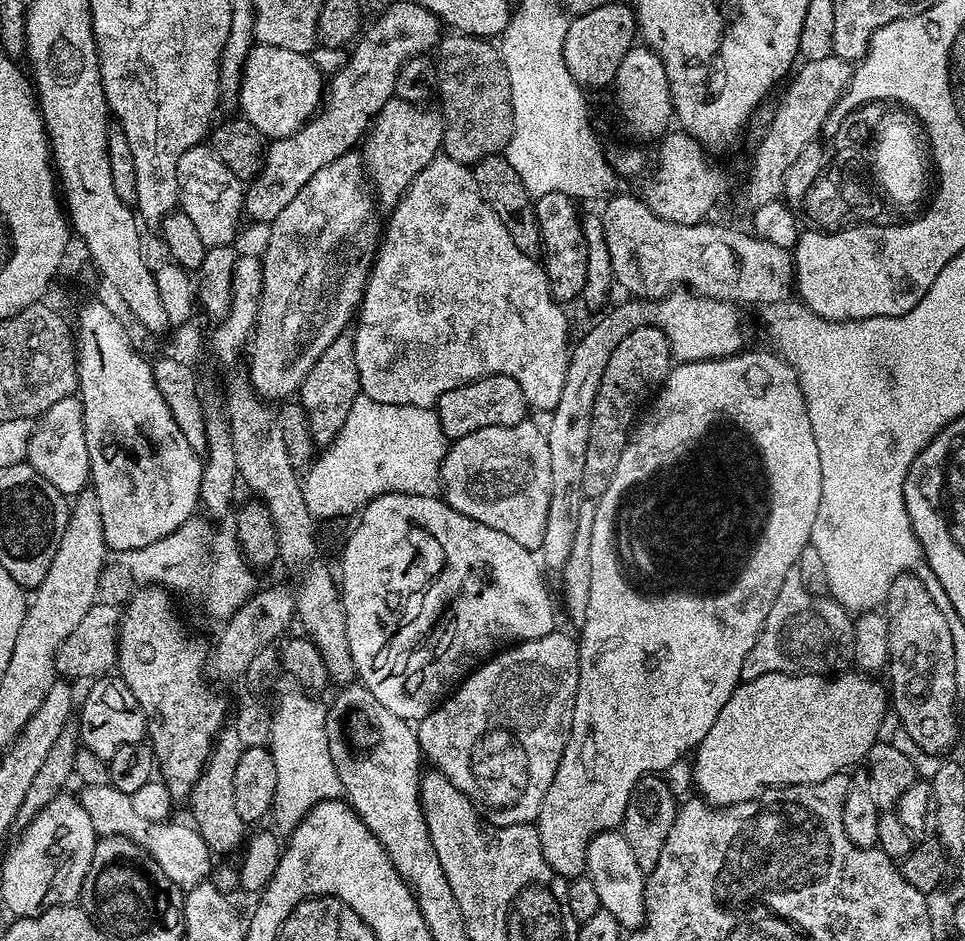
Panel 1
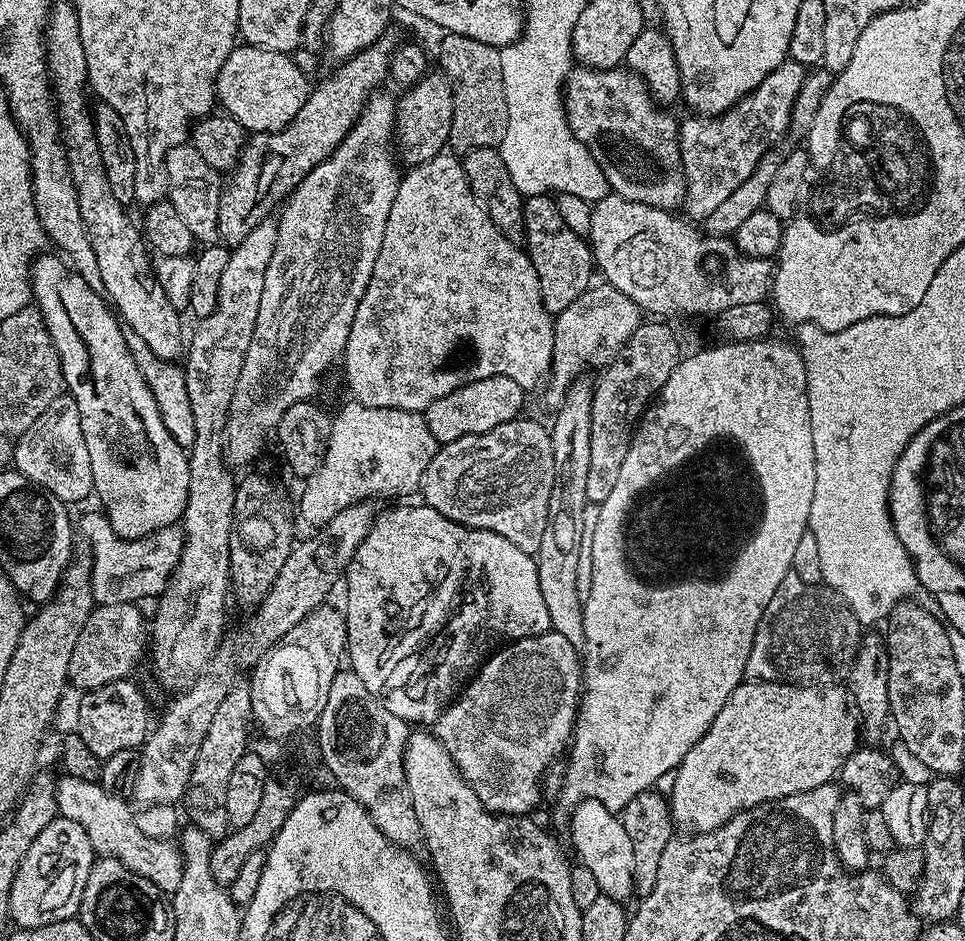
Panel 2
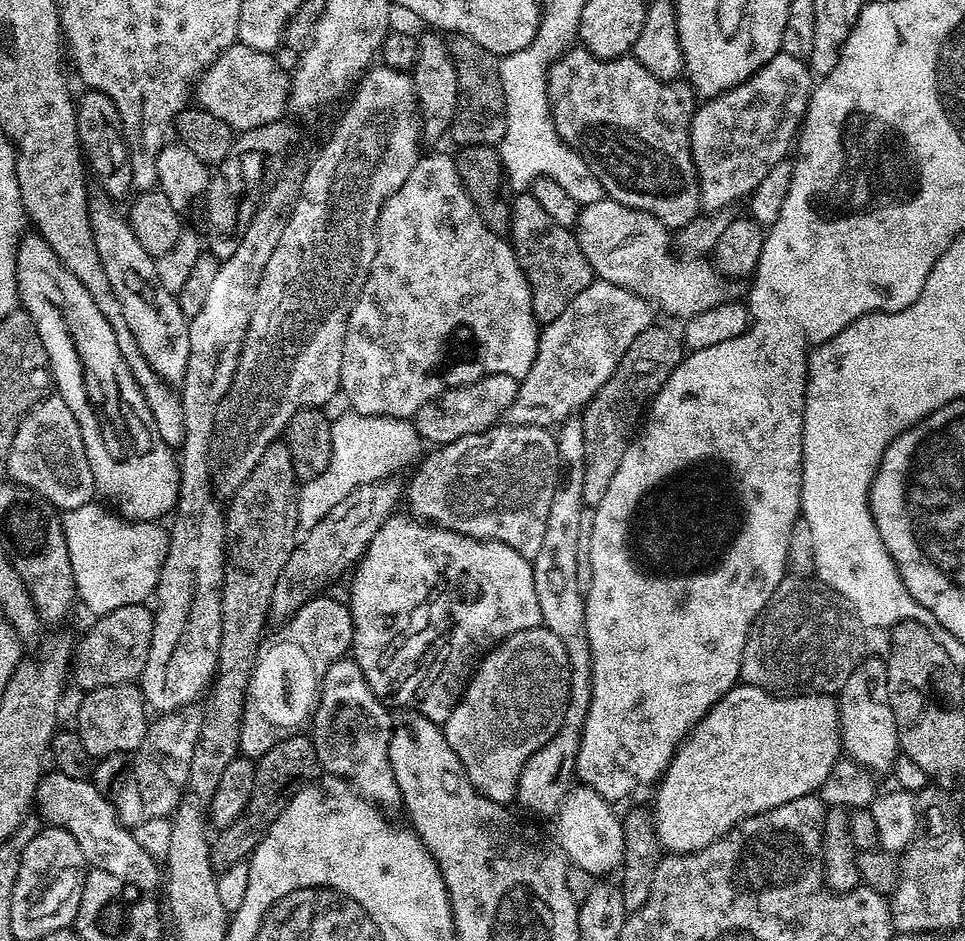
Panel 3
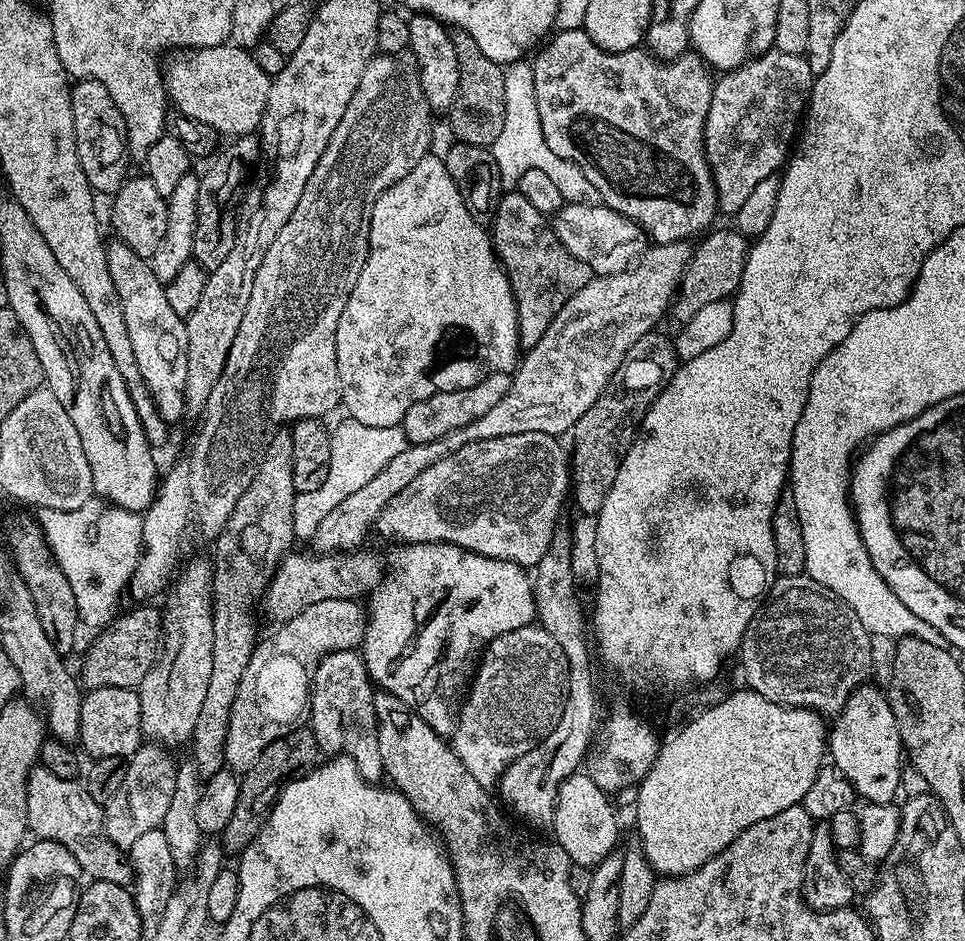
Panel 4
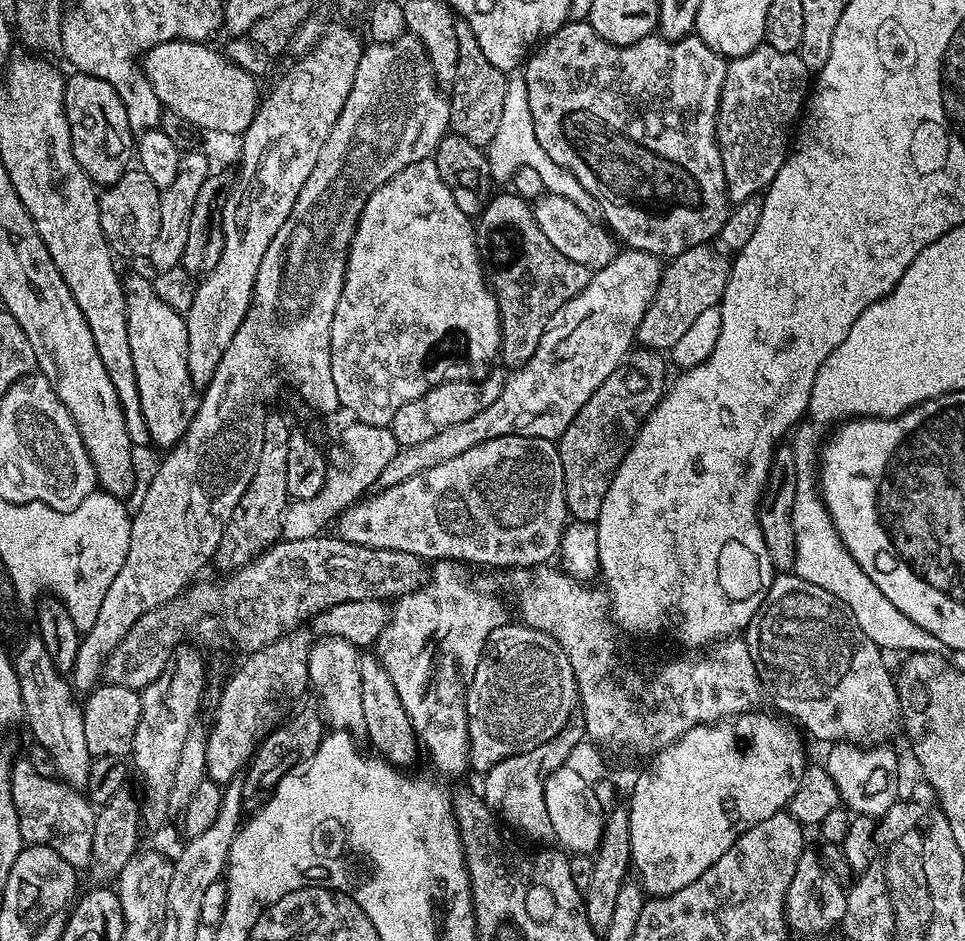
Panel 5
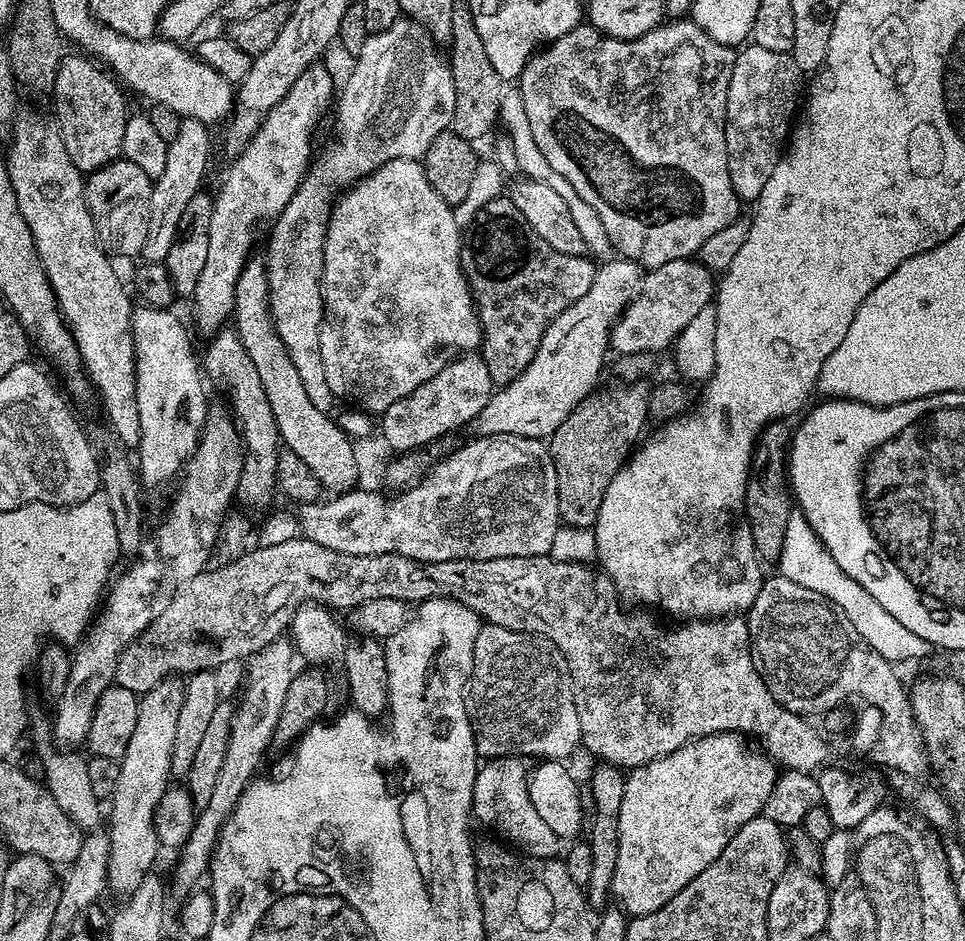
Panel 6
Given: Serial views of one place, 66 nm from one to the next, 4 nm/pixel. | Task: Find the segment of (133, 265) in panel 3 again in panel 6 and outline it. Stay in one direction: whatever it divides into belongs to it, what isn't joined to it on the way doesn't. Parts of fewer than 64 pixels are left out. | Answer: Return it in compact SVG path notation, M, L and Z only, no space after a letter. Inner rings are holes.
M147 306L132 309L138 422L142 422L138 479L145 489L164 488L183 473L184 465L198 446L210 411L208 396L204 393L205 381L198 367L198 352L192 349L192 340L183 322L172 314Z

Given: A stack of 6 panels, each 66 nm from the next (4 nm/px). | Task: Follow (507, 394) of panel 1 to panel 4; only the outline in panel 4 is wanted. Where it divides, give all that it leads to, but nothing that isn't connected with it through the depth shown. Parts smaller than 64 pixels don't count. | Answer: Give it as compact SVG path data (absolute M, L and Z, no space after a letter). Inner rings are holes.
M494 371L484 375L488 376L482 377L477 384L472 384L469 388L452 388L449 392L438 390L422 402L414 402L414 406L406 410L402 421L404 436L409 444L421 444L434 438L442 438L442 434L450 434L450 430L458 430L462 426L470 426L470 422L482 418L482 414L494 410L494 406L498 406L498 402L506 398L512 385L512 376L506 372Z

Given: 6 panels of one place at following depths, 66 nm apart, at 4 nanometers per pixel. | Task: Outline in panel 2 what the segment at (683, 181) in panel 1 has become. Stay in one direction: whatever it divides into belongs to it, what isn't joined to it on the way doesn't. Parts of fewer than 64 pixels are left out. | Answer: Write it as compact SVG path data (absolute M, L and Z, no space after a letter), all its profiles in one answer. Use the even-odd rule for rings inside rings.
M784 61L742 99L714 117L693 116L680 123L680 166L684 170L685 215L703 222L750 178L758 162L789 133L796 96L807 71L805 65Z

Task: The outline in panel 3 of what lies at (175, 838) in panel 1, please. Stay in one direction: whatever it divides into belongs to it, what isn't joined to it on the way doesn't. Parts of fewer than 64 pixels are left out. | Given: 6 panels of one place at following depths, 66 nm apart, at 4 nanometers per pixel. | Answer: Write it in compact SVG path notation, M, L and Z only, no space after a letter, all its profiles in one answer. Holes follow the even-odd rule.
M55 770L41 775L36 788L35 807L40 807L39 815L54 828L65 828L75 838L82 850L85 861L92 868L101 868L114 878L122 878L125 884L133 884L141 890L152 890L156 883L161 883L162 868L157 857L150 855L132 837L131 831L117 820L113 801L98 794L91 779L79 780L66 778L66 774Z

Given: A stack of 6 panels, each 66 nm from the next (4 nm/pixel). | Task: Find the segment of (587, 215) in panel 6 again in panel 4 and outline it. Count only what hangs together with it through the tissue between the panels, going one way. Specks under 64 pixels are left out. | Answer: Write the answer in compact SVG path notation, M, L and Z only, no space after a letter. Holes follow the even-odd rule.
M527 59L516 60L504 68L504 85L506 86L506 118L502 122L502 134L490 145L492 156L498 162L500 171L499 187L512 190L517 187L519 176L531 167L547 173L551 181L558 186L565 202L570 204L601 203L598 190L590 183L590 178L582 174L580 167L574 162L566 162L566 158L558 158L550 146L546 146L546 138L542 134L542 122L538 114L538 102L534 98L534 70Z

